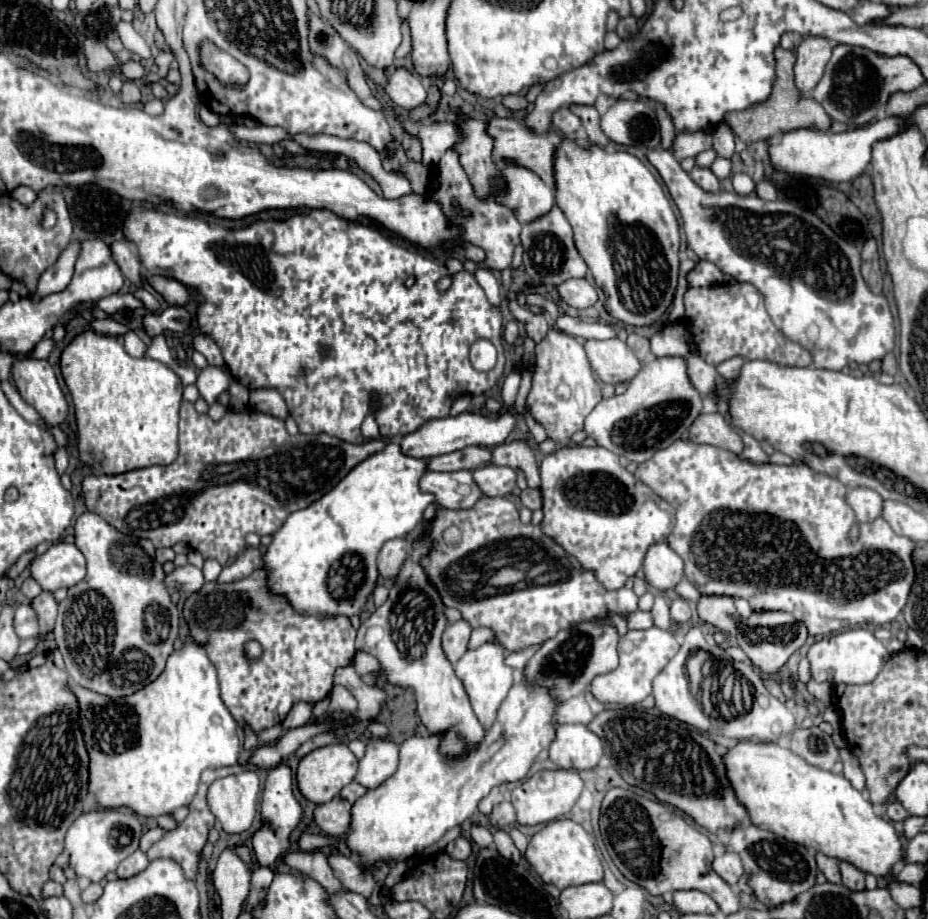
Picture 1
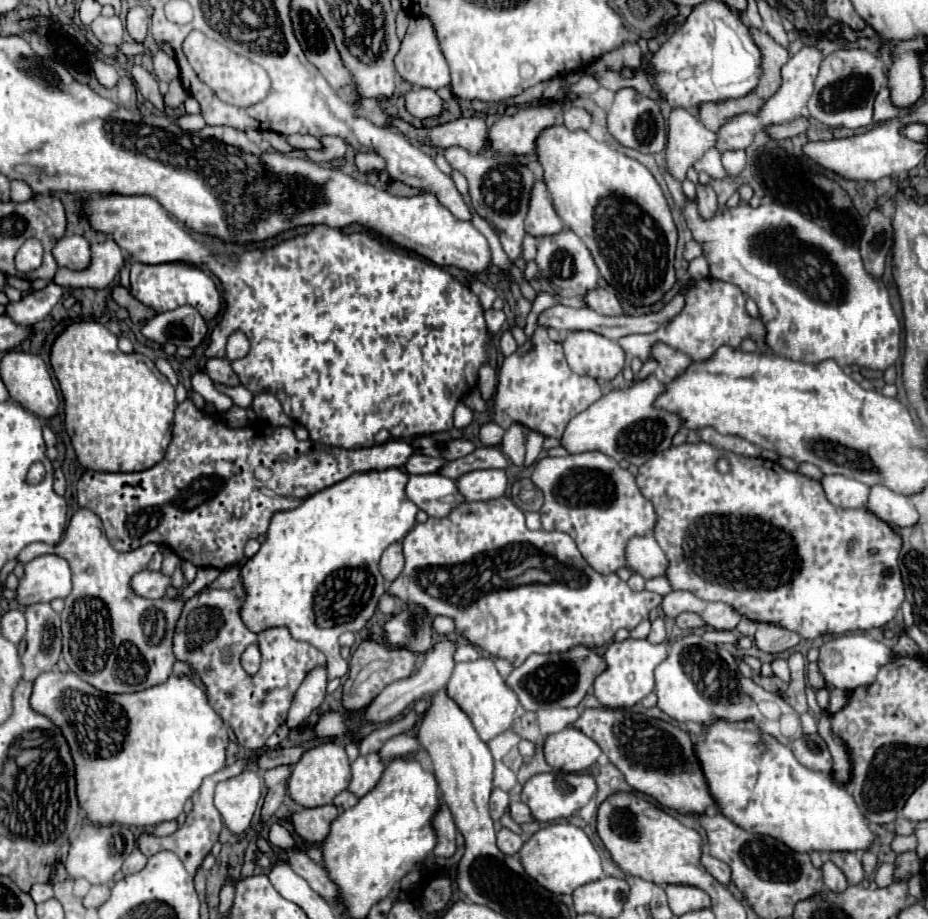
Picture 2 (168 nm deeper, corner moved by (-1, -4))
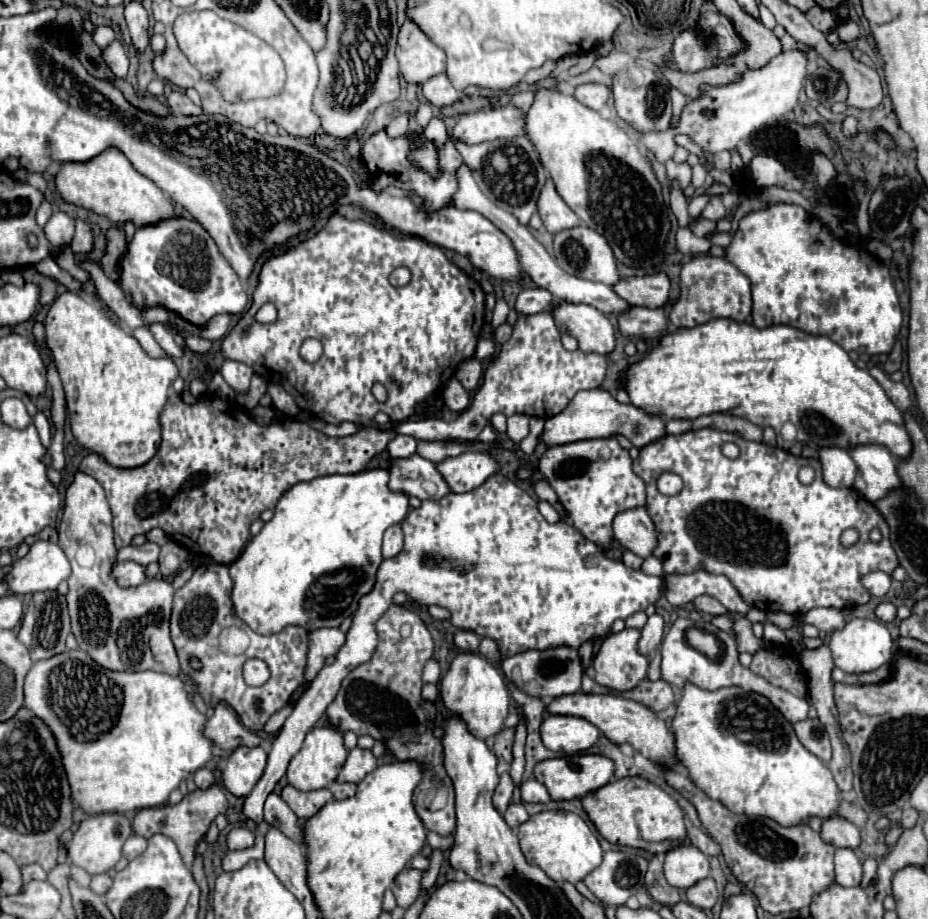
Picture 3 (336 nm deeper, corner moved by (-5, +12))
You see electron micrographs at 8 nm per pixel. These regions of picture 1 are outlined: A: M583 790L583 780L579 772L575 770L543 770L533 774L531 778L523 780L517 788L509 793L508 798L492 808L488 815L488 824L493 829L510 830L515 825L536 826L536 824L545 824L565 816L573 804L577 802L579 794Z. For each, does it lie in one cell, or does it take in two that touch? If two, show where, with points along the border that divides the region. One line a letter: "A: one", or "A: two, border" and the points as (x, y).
A: two, border (508, 797), (514, 808), (517, 823)

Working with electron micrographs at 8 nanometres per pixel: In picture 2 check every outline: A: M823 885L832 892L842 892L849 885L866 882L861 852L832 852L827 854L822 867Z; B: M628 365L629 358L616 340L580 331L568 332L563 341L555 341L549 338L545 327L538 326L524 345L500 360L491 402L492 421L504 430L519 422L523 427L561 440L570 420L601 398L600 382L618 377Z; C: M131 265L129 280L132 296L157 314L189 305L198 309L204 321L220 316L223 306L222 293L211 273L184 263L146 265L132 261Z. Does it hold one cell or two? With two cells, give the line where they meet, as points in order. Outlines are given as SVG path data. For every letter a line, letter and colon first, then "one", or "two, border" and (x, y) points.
A: two, border (827, 856), (842, 872), (849, 884)
B: two, border (562, 341), (563, 353), (567, 364), (577, 373), (590, 375), (599, 382)
C: one

